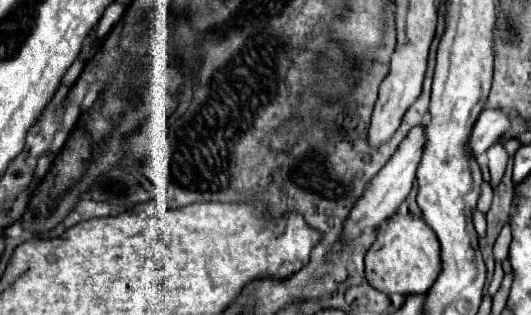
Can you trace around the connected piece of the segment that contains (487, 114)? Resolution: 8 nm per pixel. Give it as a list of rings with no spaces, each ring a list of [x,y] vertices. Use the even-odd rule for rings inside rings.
[[[483,109],[467,141],[467,149],[473,157],[483,155],[497,139],[509,129],[509,117],[497,109]]]

